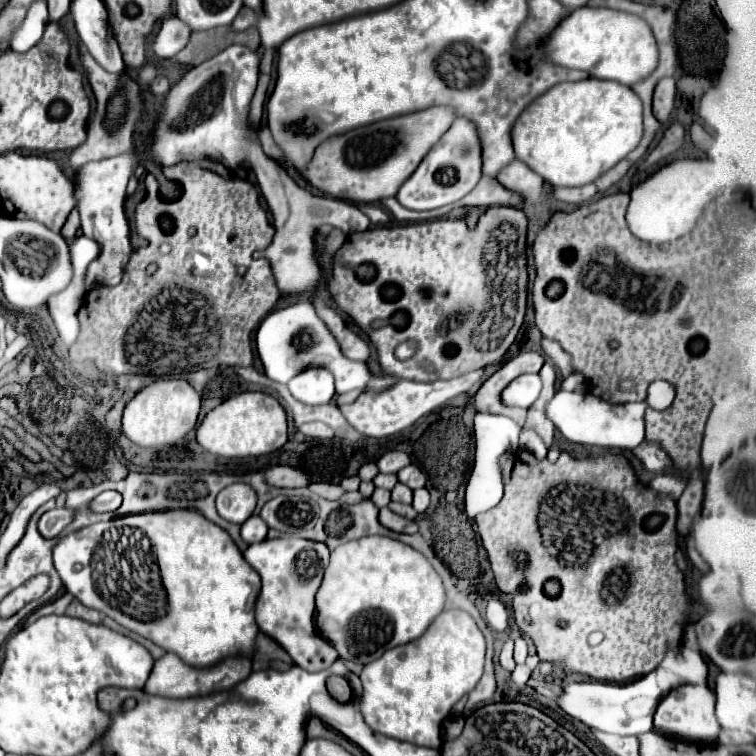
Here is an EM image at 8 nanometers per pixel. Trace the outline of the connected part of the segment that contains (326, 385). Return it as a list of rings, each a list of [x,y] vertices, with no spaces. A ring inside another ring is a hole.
[[[307,369],[287,385],[291,395],[305,405],[325,405],[335,397],[333,375],[327,369]]]

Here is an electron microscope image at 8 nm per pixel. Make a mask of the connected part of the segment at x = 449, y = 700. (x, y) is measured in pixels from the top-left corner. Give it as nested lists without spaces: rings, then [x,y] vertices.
[[[449,609],[431,623],[431,627],[417,639],[407,645],[399,645],[391,651],[385,651],[379,659],[367,663],[361,671],[361,683],[363,683],[363,697],[361,697],[361,715],[365,723],[381,735],[407,741],[421,747],[439,749],[443,745],[441,739],[441,725],[449,717],[453,705],[467,693],[475,689],[483,675],[485,665],[485,637],[481,629],[477,627],[475,619],[461,611],[461,609]]]

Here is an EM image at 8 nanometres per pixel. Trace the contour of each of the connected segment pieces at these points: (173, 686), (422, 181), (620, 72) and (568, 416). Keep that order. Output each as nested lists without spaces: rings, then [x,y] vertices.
[[[165,653],[161,659],[155,661],[153,671],[145,683],[145,691],[151,695],[167,697],[167,699],[189,699],[189,697],[203,697],[211,693],[221,693],[227,689],[233,689],[237,683],[245,681],[253,673],[251,661],[245,657],[237,659],[225,659],[225,663],[217,663],[209,669],[195,669],[185,665],[175,653]]]
[[[459,117],[451,125],[451,129],[441,137],[441,141],[429,151],[429,155],[421,161],[415,173],[401,185],[395,197],[403,207],[413,211],[437,209],[463,199],[467,193],[475,189],[479,179],[481,179],[481,139],[477,133],[477,125],[471,119]]]
[[[579,7],[565,17],[545,41],[545,61],[587,71],[595,79],[613,79],[631,87],[657,69],[659,49],[651,27],[641,17],[615,9]]]
[[[559,391],[547,403],[545,413],[547,413],[547,419],[551,419],[555,427],[565,435],[565,439],[573,443],[603,447],[603,449],[633,451],[643,443],[643,437],[645,437],[645,421],[643,421],[645,409],[647,409],[647,403],[613,405],[595,395],[587,395],[583,401],[577,403],[577,393]]]

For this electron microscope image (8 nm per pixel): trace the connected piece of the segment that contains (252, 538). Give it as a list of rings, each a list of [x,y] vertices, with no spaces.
[[[253,515],[249,517],[243,525],[241,525],[241,537],[245,543],[259,543],[259,541],[265,541],[267,539],[267,531],[269,527],[263,523],[261,517]]]

